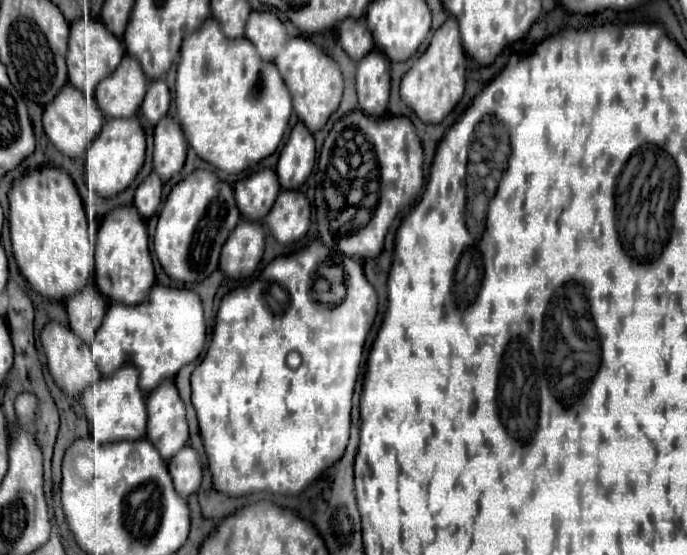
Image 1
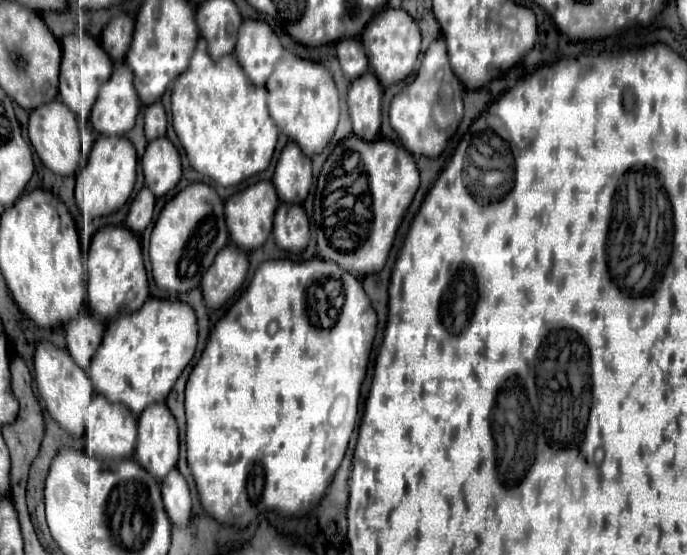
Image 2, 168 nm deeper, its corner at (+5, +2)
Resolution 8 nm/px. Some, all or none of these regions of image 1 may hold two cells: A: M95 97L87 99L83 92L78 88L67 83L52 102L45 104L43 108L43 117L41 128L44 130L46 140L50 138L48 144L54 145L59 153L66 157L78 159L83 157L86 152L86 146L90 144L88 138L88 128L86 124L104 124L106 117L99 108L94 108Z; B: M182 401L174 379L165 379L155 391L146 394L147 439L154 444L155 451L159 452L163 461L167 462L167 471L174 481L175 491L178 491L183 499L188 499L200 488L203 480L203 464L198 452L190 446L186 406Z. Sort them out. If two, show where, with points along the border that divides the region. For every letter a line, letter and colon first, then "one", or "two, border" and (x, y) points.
A: one
B: two, border (189, 442), (178, 451), (167, 462)

